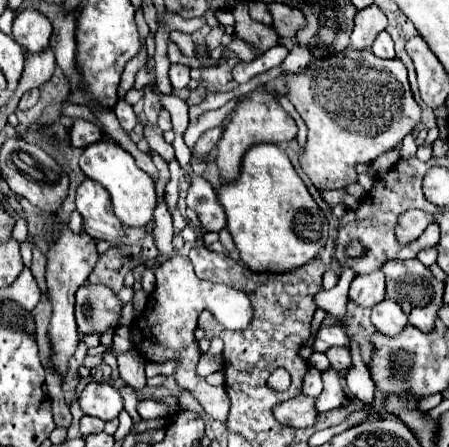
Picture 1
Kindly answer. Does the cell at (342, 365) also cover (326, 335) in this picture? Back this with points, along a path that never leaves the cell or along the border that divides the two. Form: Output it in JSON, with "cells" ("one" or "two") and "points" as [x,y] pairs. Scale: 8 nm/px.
{"cells":"two","points":[[325,353],[328,349],[330,349],[330,347],[349,347]]}

